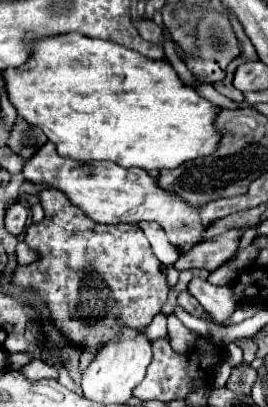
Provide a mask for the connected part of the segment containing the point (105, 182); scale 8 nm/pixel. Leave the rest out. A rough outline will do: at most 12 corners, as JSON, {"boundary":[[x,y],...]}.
{"boundary":[[46,142],[32,184],[64,192],[94,222],[154,220],[188,252],[230,198],[202,208],[142,168],[76,162]]}

